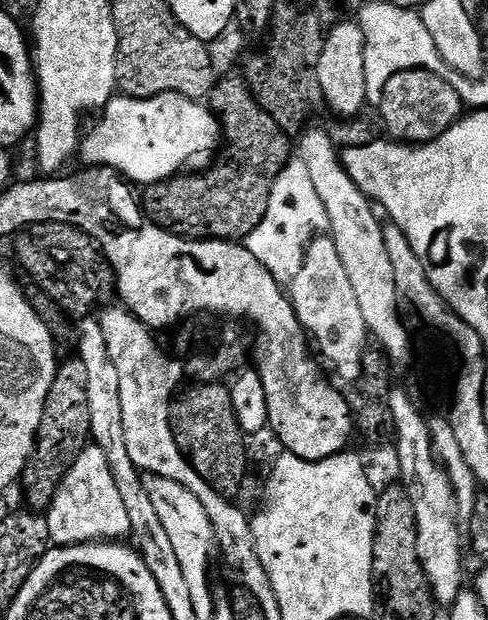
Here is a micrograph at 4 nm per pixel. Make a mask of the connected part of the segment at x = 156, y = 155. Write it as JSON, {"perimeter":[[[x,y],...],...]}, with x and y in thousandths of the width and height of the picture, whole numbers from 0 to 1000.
{"perimeter":[[[365,150],[316,156],[236,153],[201,189],[207,190],[191,210],[166,223],[162,253],[174,258],[168,261],[182,269],[234,273],[258,294],[283,292],[289,302],[365,284],[387,269],[377,266],[402,253],[412,265],[406,268],[426,268],[457,227],[453,197],[426,168]]]}

